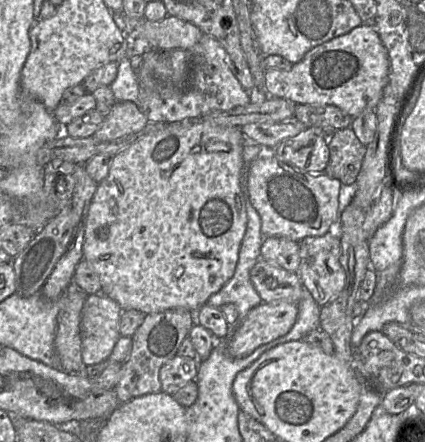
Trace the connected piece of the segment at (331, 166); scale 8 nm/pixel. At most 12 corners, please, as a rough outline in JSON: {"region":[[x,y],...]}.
{"region":[[351,127],[330,131],[324,173],[354,185],[366,152]]}

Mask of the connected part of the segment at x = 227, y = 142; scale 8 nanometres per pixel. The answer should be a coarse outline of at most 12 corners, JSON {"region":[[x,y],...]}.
{"region":[[241,127],[112,157],[83,259],[122,310],[197,312],[247,226]]}

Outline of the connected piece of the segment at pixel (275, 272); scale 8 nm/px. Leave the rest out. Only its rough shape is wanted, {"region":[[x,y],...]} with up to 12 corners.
{"region":[[259,258],[250,280],[262,302],[297,303],[295,272]]}

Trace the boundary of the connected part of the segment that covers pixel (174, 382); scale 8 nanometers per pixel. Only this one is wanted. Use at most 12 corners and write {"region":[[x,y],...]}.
{"region":[[176,355],[160,369],[161,391],[173,395],[195,380],[199,359]]}

